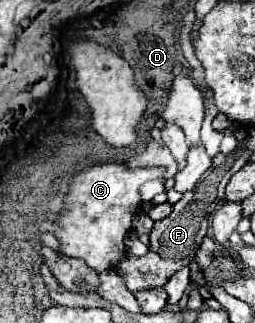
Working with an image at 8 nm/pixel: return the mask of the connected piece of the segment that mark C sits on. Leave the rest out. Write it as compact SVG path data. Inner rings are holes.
M116 162L88 166L78 172L64 194L64 206L54 218L54 236L60 240L60 254L70 258L82 258L94 270L106 270L116 266L126 252L124 238L130 232L132 218L140 208L138 188L146 180L160 178L162 172L158 168L138 168L130 170ZM90 214L94 214L94 228L78 226L78 222L90 222Z

